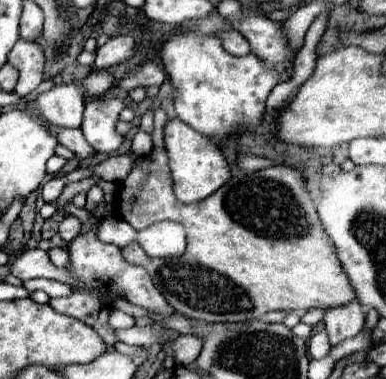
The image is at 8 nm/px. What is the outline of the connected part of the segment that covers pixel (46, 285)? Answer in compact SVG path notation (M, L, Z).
M30 279L30 281L24 281L24 287L32 293L32 291L44 291L48 293L50 297L66 297L70 295L70 287L64 285L64 283L58 283L58 281L50 281L50 279Z

